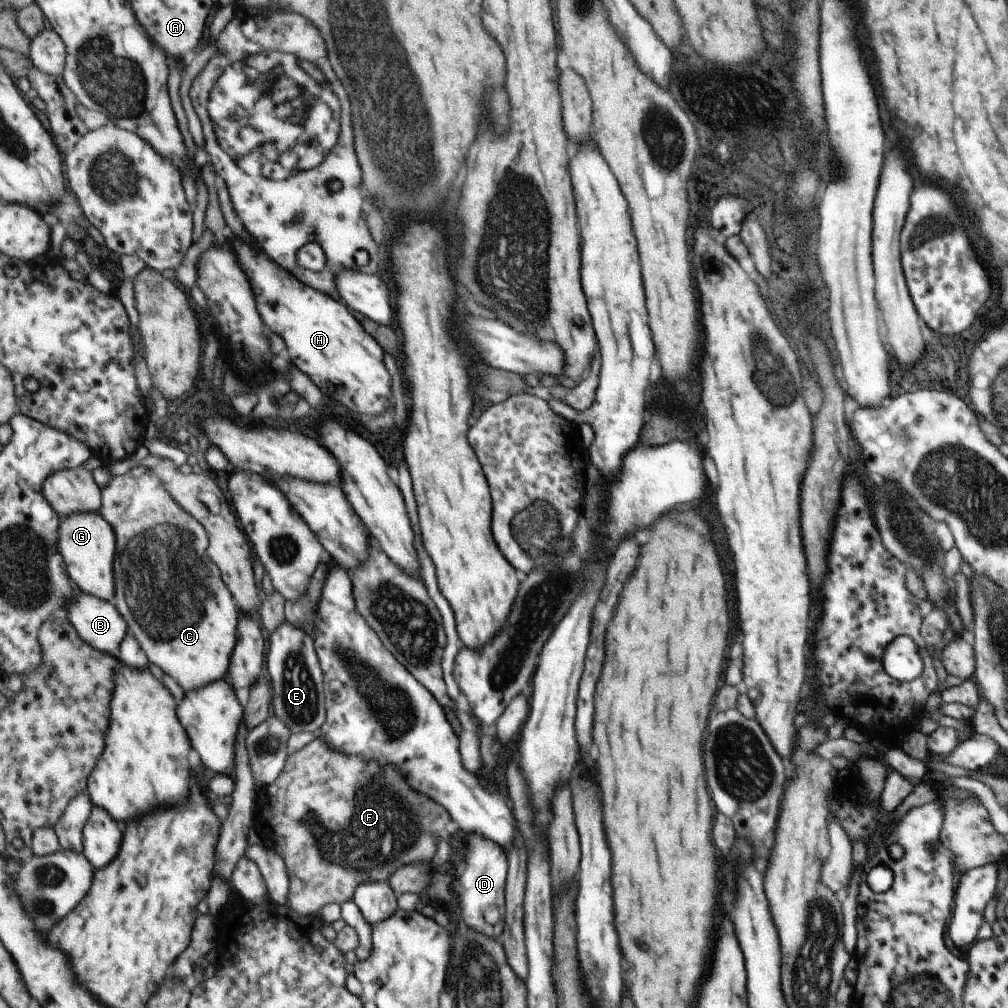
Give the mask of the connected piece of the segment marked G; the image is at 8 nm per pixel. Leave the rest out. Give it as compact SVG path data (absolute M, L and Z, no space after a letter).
M74 513L62 520L59 534L60 555L63 555L72 583L81 592L105 602L116 597L117 536L113 529L100 513Z

